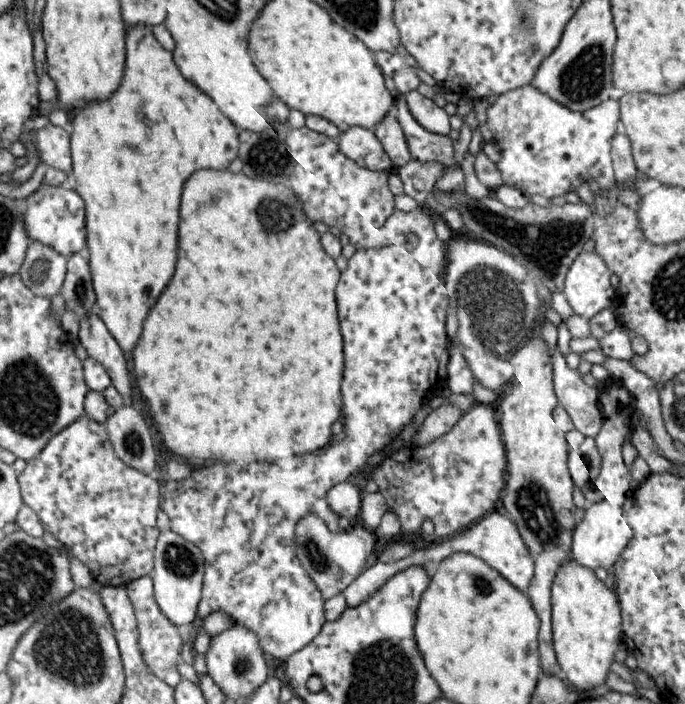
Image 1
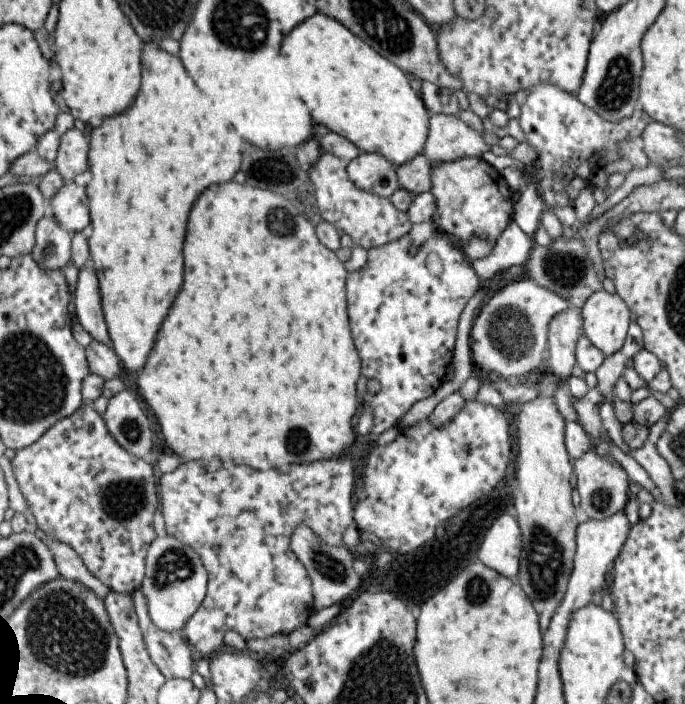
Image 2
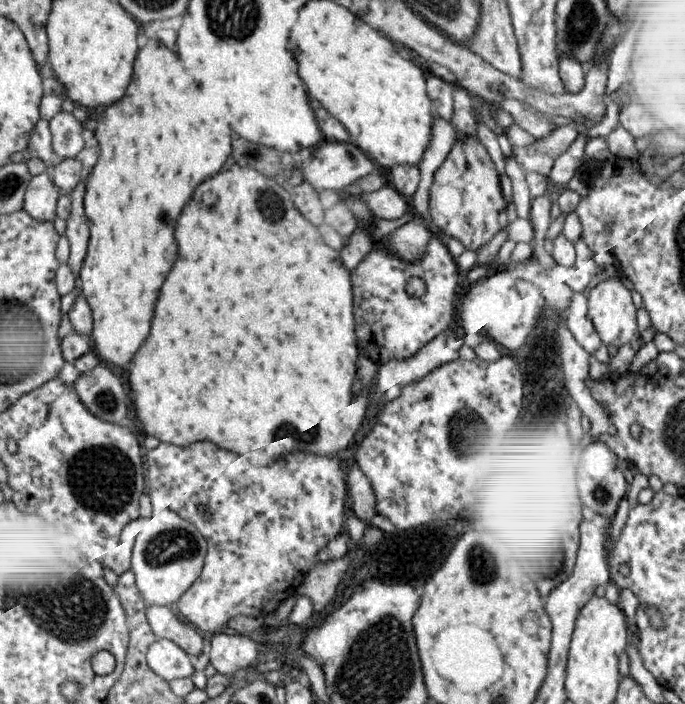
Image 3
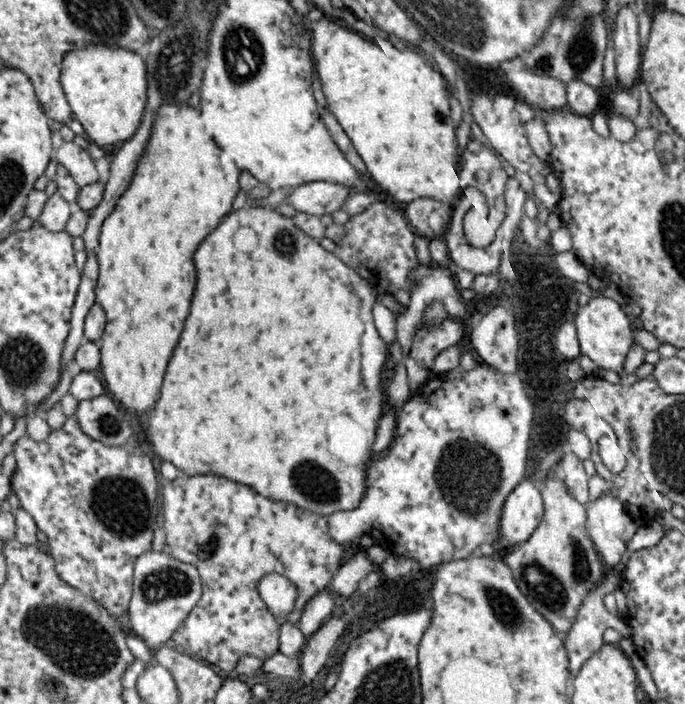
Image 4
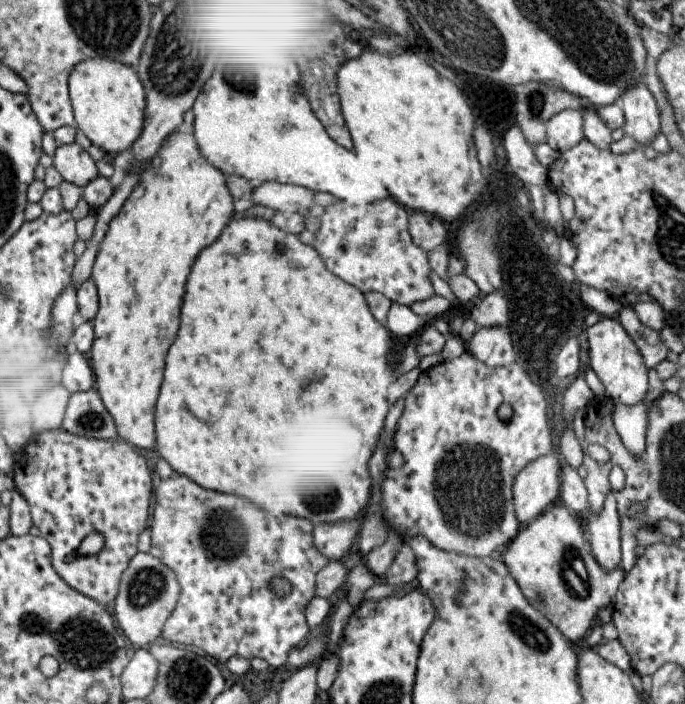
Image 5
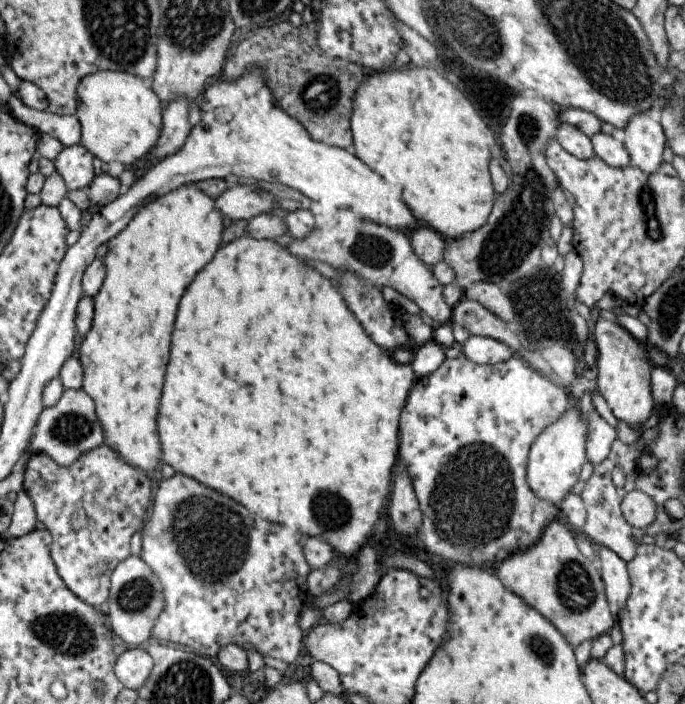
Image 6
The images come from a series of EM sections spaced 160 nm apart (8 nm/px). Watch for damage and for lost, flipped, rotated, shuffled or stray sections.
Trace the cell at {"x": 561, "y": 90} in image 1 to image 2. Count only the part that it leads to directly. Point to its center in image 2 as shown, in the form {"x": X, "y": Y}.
{"x": 610, "y": 87}

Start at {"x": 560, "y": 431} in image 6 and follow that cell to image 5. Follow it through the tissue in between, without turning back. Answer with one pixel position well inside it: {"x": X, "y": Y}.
{"x": 537, "y": 486}

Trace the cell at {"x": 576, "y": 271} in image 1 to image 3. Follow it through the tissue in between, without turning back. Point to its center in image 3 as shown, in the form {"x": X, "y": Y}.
{"x": 611, "y": 312}

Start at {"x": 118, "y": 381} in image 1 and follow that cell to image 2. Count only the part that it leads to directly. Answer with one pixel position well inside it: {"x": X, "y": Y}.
{"x": 86, "y": 296}

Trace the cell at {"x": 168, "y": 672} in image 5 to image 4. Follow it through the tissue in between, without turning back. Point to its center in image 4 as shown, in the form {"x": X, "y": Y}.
{"x": 197, "y": 685}

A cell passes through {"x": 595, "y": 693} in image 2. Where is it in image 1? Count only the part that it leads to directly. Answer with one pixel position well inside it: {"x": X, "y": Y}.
{"x": 585, "y": 619}

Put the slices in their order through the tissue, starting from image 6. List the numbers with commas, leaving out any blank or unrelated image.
6, 5, 4, 3, 2, 1

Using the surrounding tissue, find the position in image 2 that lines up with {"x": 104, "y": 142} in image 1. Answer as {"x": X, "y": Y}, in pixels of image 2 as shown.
{"x": 111, "y": 138}

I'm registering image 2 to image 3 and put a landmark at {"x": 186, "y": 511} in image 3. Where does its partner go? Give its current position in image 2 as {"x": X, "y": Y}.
{"x": 187, "y": 544}

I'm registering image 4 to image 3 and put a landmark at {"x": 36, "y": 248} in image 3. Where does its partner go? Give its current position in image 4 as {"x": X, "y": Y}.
{"x": 52, "y": 276}

